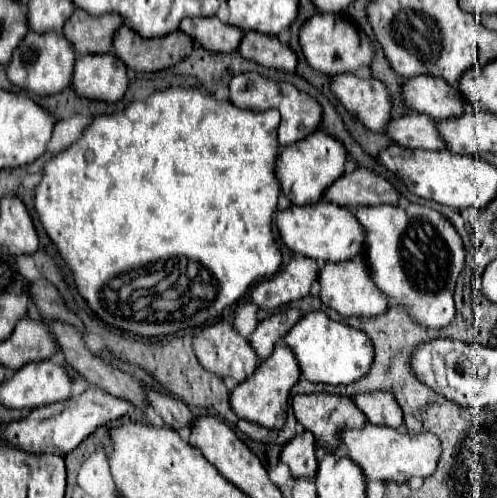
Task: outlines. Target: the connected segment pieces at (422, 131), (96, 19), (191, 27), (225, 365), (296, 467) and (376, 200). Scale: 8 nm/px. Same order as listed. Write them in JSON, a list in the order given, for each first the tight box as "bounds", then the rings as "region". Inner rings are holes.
[{"bounds":[386,112,446,150],"region":[[[410,112],[400,118],[394,118],[386,134],[396,144],[406,148],[426,148],[426,150],[446,148],[446,142],[438,132],[438,122],[426,114]]]},{"bounds":[64,10,122,54],"region":[[[74,10],[64,26],[64,36],[74,44],[78,54],[102,54],[112,50],[112,36],[122,26],[116,12],[92,16],[86,10]]]},{"bounds":[180,16,242,52],"region":[[[192,16],[180,22],[180,30],[198,40],[204,48],[216,52],[238,50],[242,42],[242,30],[238,26],[222,22],[218,16]]]},{"bounds":[194,322,262,382],"region":[[[218,322],[212,326],[206,326],[196,338],[194,338],[194,350],[198,354],[198,360],[202,360],[202,366],[222,378],[236,378],[238,382],[244,382],[254,370],[262,364],[262,358],[252,350],[248,338],[240,336],[232,322]]]},{"bounds":[280,430,318,478],"region":[[[308,430],[302,436],[292,438],[280,458],[290,466],[290,472],[294,478],[302,478],[302,476],[314,476],[318,470],[318,460],[316,460],[316,440],[314,434],[310,434]]]},{"bounds":[324,168,400,208],"region":[[[356,168],[350,174],[340,176],[324,196],[328,202],[354,208],[354,206],[376,206],[376,204],[398,204],[400,192],[384,176],[370,168]]]}]

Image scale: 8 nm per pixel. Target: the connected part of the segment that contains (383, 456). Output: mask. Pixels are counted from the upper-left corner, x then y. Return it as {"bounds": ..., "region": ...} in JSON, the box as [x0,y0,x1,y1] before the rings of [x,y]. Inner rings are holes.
{"bounds":[342,424,442,482],"region":[[[366,424],[360,430],[344,430],[342,442],[346,444],[346,454],[358,462],[362,472],[366,474],[366,480],[394,480],[394,482],[406,482],[412,476],[432,476],[438,468],[438,460],[442,454],[442,446],[436,434],[430,434],[428,430],[422,430],[418,434],[408,434],[408,430],[394,430],[390,426],[376,426]]]}

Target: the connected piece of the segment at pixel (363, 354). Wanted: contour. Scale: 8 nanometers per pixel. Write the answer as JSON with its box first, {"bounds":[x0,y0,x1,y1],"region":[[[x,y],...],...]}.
{"bounds":[286,310,374,384],"region":[[[314,310],[300,318],[294,328],[286,334],[286,344],[294,350],[302,376],[310,382],[324,384],[350,384],[362,378],[374,360],[374,344],[366,336],[366,332],[346,326],[342,322],[332,320],[328,314]]]}

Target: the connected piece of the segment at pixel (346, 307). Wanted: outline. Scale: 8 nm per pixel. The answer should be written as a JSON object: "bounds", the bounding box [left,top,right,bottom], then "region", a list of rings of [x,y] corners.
{"bounds":[320,258,388,316],"region":[[[362,258],[346,262],[326,262],[320,268],[320,298],[326,306],[344,316],[376,316],[388,310],[388,296],[372,280],[372,272]]]}

